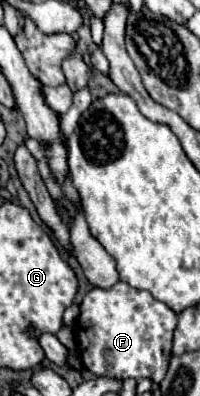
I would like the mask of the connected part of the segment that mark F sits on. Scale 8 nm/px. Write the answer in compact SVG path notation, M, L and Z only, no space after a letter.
M117 282L107 290L91 288L79 308L81 314L75 326L75 336L79 340L83 366L89 372L113 378L163 380L171 360L173 330L177 326L177 314L169 306L155 300L147 290Z

